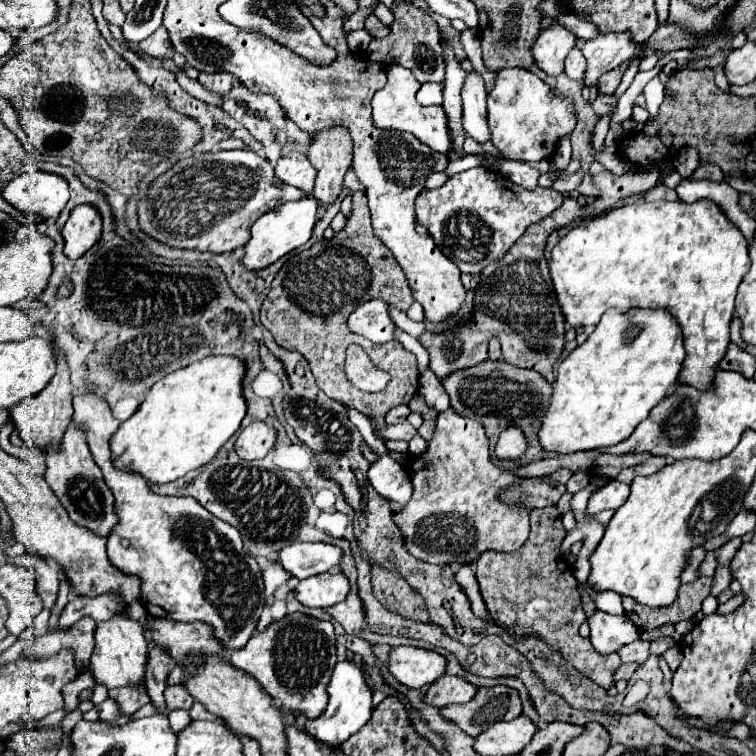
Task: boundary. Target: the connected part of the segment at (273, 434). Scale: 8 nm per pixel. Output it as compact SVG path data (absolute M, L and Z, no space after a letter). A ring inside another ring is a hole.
M254 421L246 429L242 429L234 447L242 459L254 461L266 457L268 451L276 445L276 439L278 431L274 427L268 427L264 421Z

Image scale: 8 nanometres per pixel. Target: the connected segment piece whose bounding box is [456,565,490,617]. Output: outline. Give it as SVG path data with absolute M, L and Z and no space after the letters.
M462 565L456 573L456 581L462 585L464 593L468 593L468 599L472 603L472 609L476 615L480 617L490 617L488 615L488 609L486 609L486 603L482 601L482 595L480 595L480 587L476 583L476 571L474 571L474 565Z

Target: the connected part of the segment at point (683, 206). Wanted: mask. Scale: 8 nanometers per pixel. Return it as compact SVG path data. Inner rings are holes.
M700 199L696 203L680 201L640 201L610 209L602 217L586 219L576 225L560 243L552 249L550 275L566 321L576 325L596 325L604 311L628 307L668 307L678 319L684 333L686 359L680 373L682 383L690 383L696 389L708 389L714 377L714 369L726 353L730 343L730 319L734 313L734 297L740 281L748 273L748 241L732 221L710 203Z

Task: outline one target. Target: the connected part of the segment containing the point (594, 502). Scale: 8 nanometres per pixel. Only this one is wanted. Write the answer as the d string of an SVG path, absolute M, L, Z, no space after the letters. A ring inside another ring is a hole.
M610 481L608 485L604 485L600 491L596 491L590 501L588 501L588 511L590 515L604 511L604 509L612 509L616 511L622 503L626 503L630 495L630 485L620 483L620 481Z

